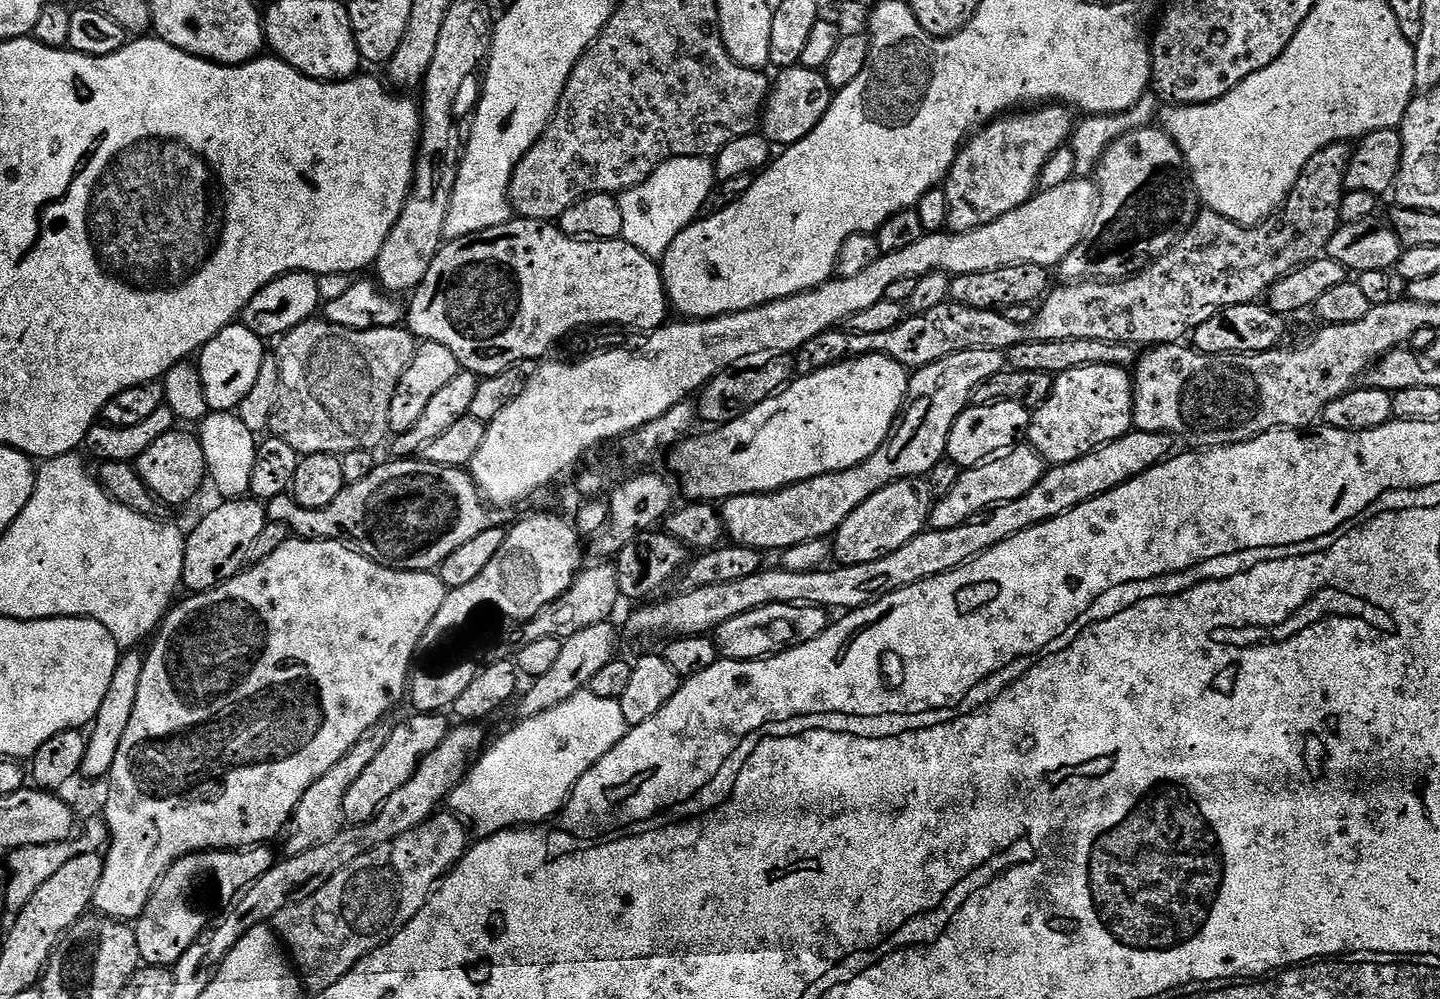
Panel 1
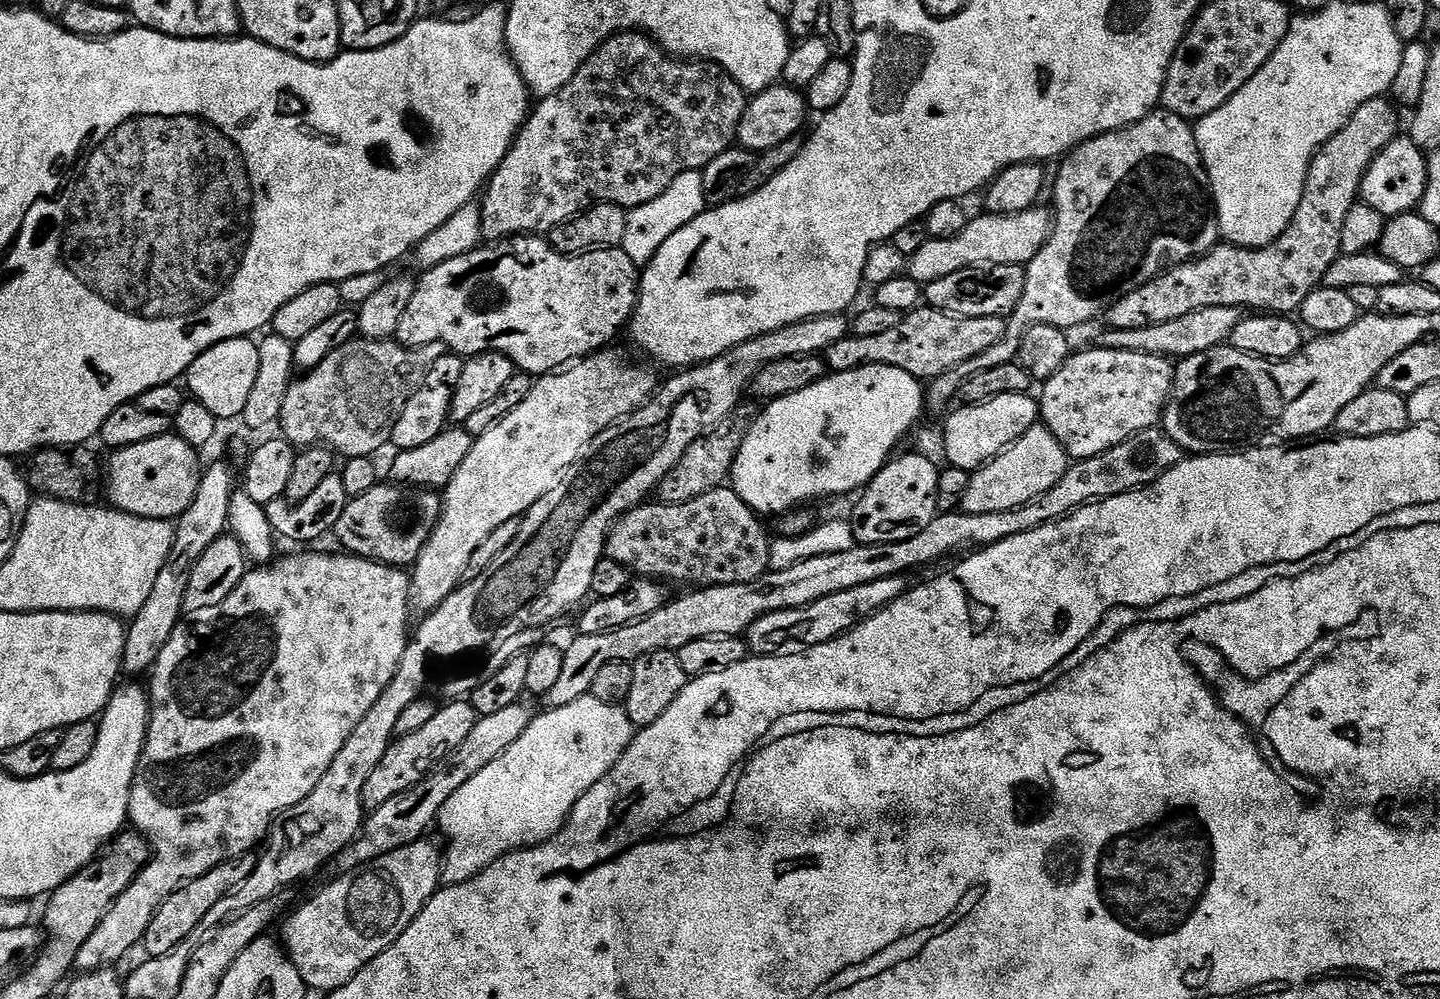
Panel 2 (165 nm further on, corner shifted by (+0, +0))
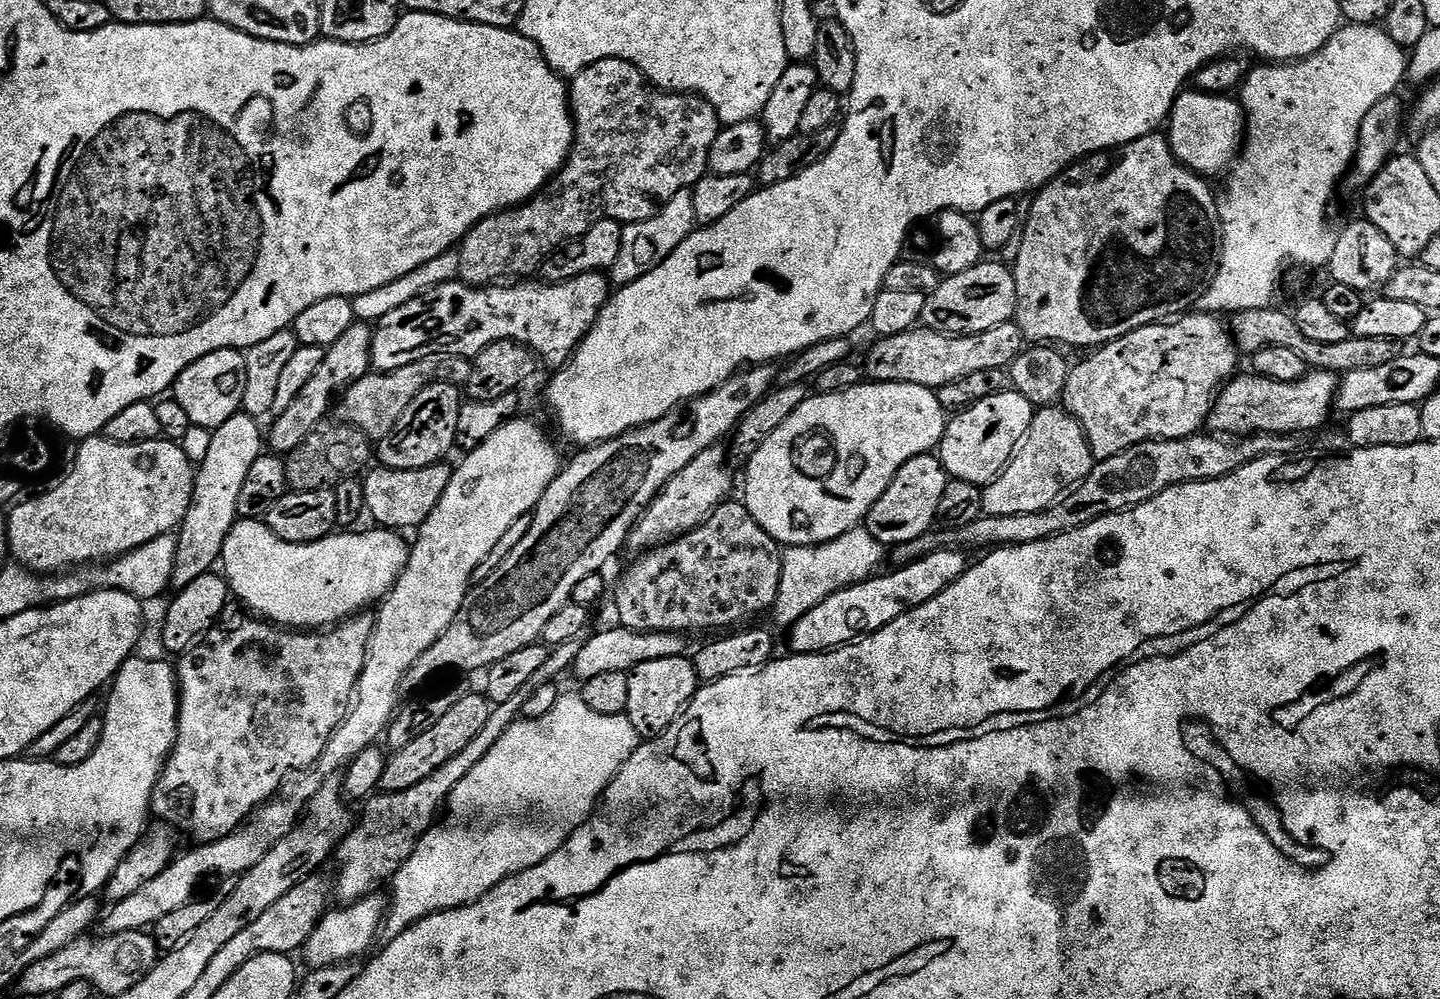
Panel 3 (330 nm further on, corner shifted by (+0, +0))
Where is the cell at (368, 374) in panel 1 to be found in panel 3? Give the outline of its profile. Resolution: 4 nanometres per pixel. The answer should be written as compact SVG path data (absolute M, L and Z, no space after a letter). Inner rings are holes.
M450 354L427 356L418 362L410 362L410 366L402 366L393 372L372 370L368 375L358 378L349 388L344 389L335 405L334 416L337 421L350 424L353 428L363 432L369 440L378 442L382 438L386 438L386 434L390 434L390 430L394 430L394 426L398 426L398 418L402 418L402 414L406 414L406 406L410 406L410 402L414 402L414 398L418 398L418 394L426 385L444 382L450 378L451 383L464 386L467 385L471 373L472 360L469 357L451 356Z

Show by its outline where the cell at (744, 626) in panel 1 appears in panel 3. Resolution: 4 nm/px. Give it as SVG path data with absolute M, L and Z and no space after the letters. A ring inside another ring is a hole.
M955 547L943 548L929 556L918 558L912 564L893 567L893 572L885 576L873 574L861 584L852 584L849 588L838 590L830 594L818 606L798 622L794 622L787 633L788 644L793 653L803 654L806 652L831 652L834 648L841 648L843 644L850 644L853 640L859 640L862 636L868 636L872 632L882 630L894 618L902 618L910 610L922 606L922 602L930 602L946 586L950 586L970 566L963 551Z

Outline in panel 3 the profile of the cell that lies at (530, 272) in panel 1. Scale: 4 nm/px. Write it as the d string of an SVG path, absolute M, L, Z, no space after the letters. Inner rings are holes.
M584 272L581 276L563 282L565 284L512 282L507 286L473 286L457 278L434 286L418 298L406 302L406 306L390 310L390 314L383 316L375 325L372 334L372 368L378 372L393 372L402 366L410 366L410 362L418 362L434 354L474 358L494 342L517 340L525 344L543 363L545 360L552 370L559 370L568 363L569 358L576 353L576 347L595 326L610 295L610 280L603 272Z

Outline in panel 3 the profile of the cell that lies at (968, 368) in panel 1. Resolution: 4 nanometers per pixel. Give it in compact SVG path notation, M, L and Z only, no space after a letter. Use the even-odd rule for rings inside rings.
M1157 130L1146 134L1142 138L1138 138L1134 142L1129 144L1123 144L1117 148L1107 148L1105 152L1094 152L1091 156L1084 157L1083 160L1078 160L1076 163L1069 166L1065 172L1061 172L1056 179L1051 180L1043 188L1039 189L1035 193L1036 201L1032 204L1032 209L1027 209L1026 219L1022 224L1022 235L1019 237L1018 245L1020 249L1016 252L1016 264L1014 263L1014 271L1016 274L1016 285L1018 286L1018 306L1016 307L1016 319L1014 323L1020 328L1021 337L1028 342L1055 342L1057 345L1073 344L1076 348L1088 348L1084 350L1095 350L1105 344L1111 342L1111 340L1117 340L1122 338L1126 334L1130 334L1134 330L1138 330L1142 326L1147 324L1158 324L1167 321L1169 318L1179 317L1181 314L1187 313L1189 309L1193 307L1199 301L1199 298L1203 292L1205 292L1210 286L1210 282L1215 278L1216 271L1220 269L1220 246L1222 243L1222 225L1220 222L1220 209L1218 207L1218 200L1212 197L1212 188L1208 184L1209 181L1205 179L1201 173L1194 172L1188 168L1175 156L1172 152L1172 147L1168 141L1167 135L1163 131Z

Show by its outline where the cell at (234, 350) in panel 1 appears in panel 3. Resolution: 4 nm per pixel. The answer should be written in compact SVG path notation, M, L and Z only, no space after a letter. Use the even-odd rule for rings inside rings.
M223 348L217 352L198 358L176 379L174 399L182 410L186 410L186 418L197 428L214 430L222 426L244 407L246 394L246 362L244 352L235 348Z

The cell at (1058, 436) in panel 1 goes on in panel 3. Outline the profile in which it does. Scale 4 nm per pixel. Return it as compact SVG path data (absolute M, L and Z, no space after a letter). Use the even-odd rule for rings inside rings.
M1192 310L1187 314L1181 315L1179 318L1173 319L1171 322L1147 324L1130 334L1126 334L1122 338L1111 340L1110 343L1095 349L1091 354L1085 355L1088 357L1081 364L1073 363L1071 365L1062 395L1062 404L1063 407L1067 408L1069 414L1082 426L1082 430L1088 436L1088 444L1091 446L1093 457L1096 460L1110 458L1114 454L1118 454L1135 444L1140 444L1144 440L1177 440L1178 438L1195 436L1205 427L1208 413L1211 411L1212 405L1218 395L1218 389L1227 384L1238 372L1238 368L1236 368L1238 349L1234 343L1234 337L1229 325L1225 321L1223 324L1220 320L1223 319L1211 311Z

